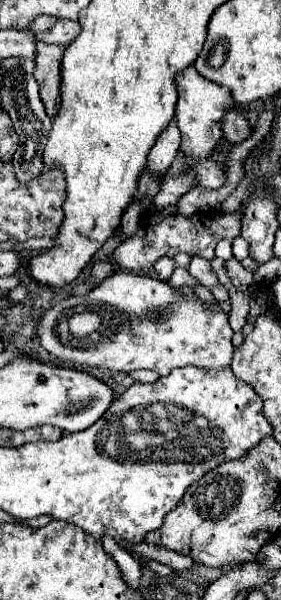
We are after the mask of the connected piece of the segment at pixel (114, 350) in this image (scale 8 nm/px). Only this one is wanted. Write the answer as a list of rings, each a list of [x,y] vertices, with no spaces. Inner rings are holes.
[[[114,272],[104,278],[100,286],[96,286],[86,296],[72,296],[50,308],[40,324],[38,336],[42,346],[64,362],[74,362],[78,366],[100,366],[112,372],[132,372],[132,370],[154,370],[158,376],[168,376],[170,370],[180,366],[200,366],[200,368],[224,368],[230,366],[232,360],[232,328],[228,324],[228,314],[198,296],[186,298],[182,288],[170,286],[168,282],[154,280],[150,276],[140,276],[132,272]]]

